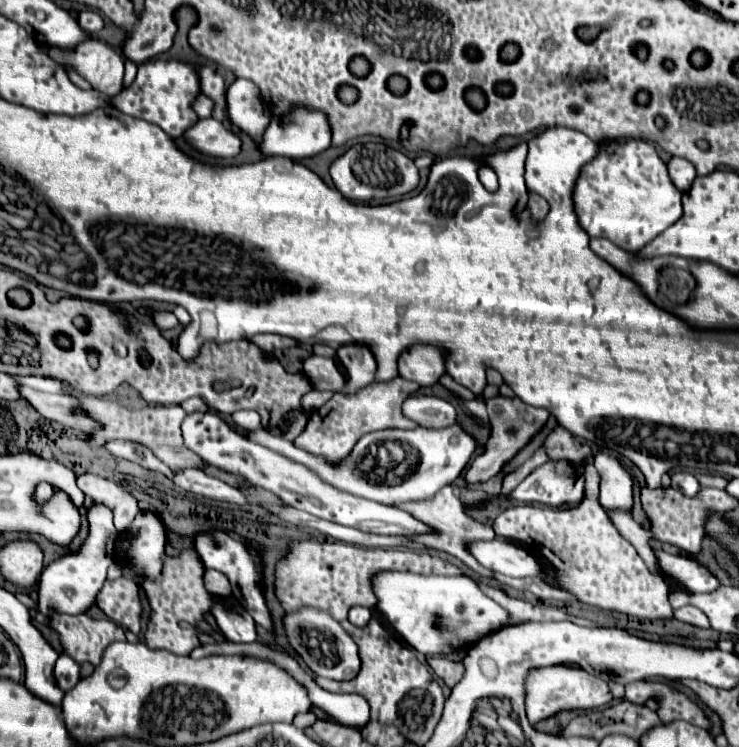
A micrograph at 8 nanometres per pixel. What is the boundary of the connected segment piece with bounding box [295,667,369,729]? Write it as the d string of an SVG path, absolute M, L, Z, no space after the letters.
M299 667L299 675L297 675L295 681L301 683L307 689L311 705L325 711L339 725L361 729L369 723L369 707L367 707L367 701L361 695L329 693L329 691L321 689L315 683L315 677L311 675L311 671L307 671L303 667Z

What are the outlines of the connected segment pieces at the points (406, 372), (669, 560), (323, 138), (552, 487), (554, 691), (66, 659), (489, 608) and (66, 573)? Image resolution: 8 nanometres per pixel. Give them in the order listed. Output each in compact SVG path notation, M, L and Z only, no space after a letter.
M411 347L399 357L399 375L423 387L431 387L445 373L443 353L433 347Z
M655 549L660 569L673 577L683 589L691 593L711 593L719 587L719 581L695 559L685 555L669 554L662 549Z
M295 105L287 115L283 117L271 117L263 141L259 149L265 155L281 155L281 157L291 157L291 159L303 159L303 157L313 157L321 151L325 151L331 145L331 127L327 121L327 115L323 111L311 111L305 105Z
M547 461L539 469L535 469L509 497L523 503L541 503L551 507L577 505L583 499L583 467L575 471L575 467L567 465L563 475L557 475L557 463Z
M543 667L531 671L527 679L527 717L529 723L539 723L543 719L555 717L561 711L575 711L575 709L599 709L605 707L613 701L613 695L609 691L609 685L599 679L589 675L587 671L579 667Z
M59 655L55 663L55 681L61 691L69 691L79 681L79 665L69 655Z
M379 573L372 579L373 591L378 598L377 610L405 643L425 657L449 655L453 651L471 647L483 637L509 627L509 613L489 599L465 575L415 575L415 573Z
M91 507L87 513L89 519L89 537L79 553L69 553L55 563L51 563L39 579L39 609L43 615L51 615L51 611L59 613L85 613L93 603L95 595L101 591L107 569L113 563L113 541L117 537L117 529L113 527L111 511L107 507Z

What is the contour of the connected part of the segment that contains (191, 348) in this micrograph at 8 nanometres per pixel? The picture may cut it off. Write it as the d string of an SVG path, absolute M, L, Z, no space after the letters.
M191 329L185 331L183 337L179 337L177 351L179 351L179 355L181 355L183 361L193 361L197 357L197 353L195 353L195 339L191 337Z

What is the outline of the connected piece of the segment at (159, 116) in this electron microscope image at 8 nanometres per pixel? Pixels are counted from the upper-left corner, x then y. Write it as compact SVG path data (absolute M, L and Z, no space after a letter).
M157 59L139 65L137 77L129 87L125 87L119 95L113 97L113 105L131 117L139 117L159 125L169 137L181 137L189 127L199 121L197 113L191 107L197 95L201 95L197 67L175 59Z

